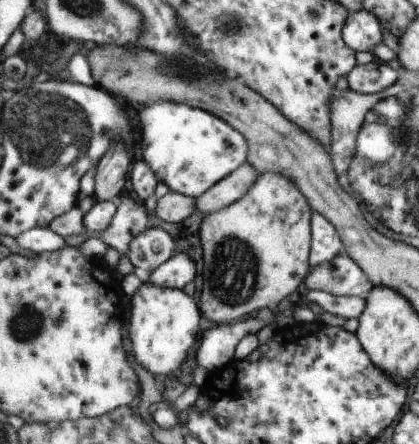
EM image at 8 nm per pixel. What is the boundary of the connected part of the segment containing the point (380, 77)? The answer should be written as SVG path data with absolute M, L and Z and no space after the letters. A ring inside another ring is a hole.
M374 58L373 61L354 66L352 72L346 74L348 88L362 94L372 94L390 86L397 78L397 73L385 62Z

